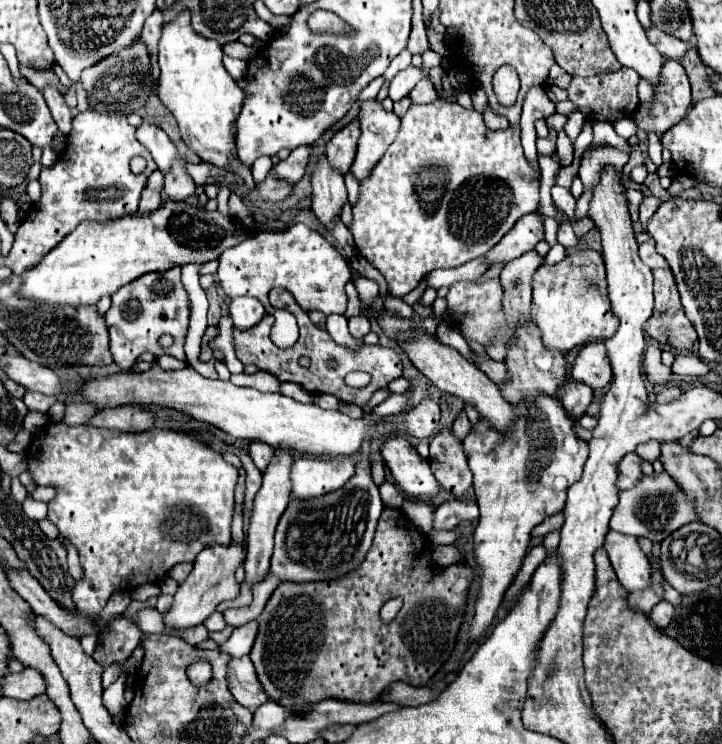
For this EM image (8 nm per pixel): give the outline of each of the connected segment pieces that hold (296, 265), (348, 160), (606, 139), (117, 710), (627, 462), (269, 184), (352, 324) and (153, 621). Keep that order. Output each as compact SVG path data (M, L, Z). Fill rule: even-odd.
M296 223L286 231L256 231L254 235L244 239L240 245L226 249L220 255L220 267L218 267L220 287L224 289L224 293L228 297L240 297L240 295L254 297L266 307L268 313L270 313L268 293L274 287L288 289L304 311L320 311L324 315L344 313L346 311L346 291L344 291L344 287L350 279L352 279L352 275L350 275L346 259L320 233L312 231L304 223Z
M354 119L346 127L336 131L332 139L326 143L326 155L330 157L330 161L334 161L334 165L338 165L338 171L342 175L350 169L354 161L358 137L360 137L360 121Z
M592 121L592 127L594 127L594 143L604 143L608 147L614 147L618 151L624 151L624 153L632 153L632 147L628 145L626 139L622 139L620 135L616 135L612 123L608 121Z
M122 673L118 677L118 681L104 691L102 703L106 703L106 709L110 715L124 715L124 711L126 711L124 689L126 689L126 673Z
M628 453L618 467L618 489L632 489L642 479L642 457Z
M268 175L264 183L256 185L256 195L262 201L268 201L268 199L270 201L282 201L290 195L290 189L292 189L292 185L282 185L282 181Z
M366 315L350 317L348 319L348 327L350 327L352 337L356 337L356 339L362 339L366 333L370 333L370 321L368 321Z
M156 609L138 611L134 623L138 625L138 629L142 633L162 633L162 619L160 619L160 613Z

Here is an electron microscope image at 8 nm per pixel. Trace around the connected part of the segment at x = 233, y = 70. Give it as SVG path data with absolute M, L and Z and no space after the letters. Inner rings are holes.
M224 57L224 67L234 81L244 79L244 75L248 71L248 63L242 61L242 59L234 59L234 57Z

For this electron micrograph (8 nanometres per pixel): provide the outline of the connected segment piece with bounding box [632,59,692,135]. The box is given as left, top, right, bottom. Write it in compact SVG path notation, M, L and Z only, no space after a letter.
M668 59L662 67L662 83L656 89L654 103L650 107L638 107L632 117L642 131L654 131L660 135L676 125L688 113L690 105L688 75L678 61Z

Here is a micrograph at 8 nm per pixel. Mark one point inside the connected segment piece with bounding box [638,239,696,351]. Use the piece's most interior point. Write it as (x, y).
(668, 325)

